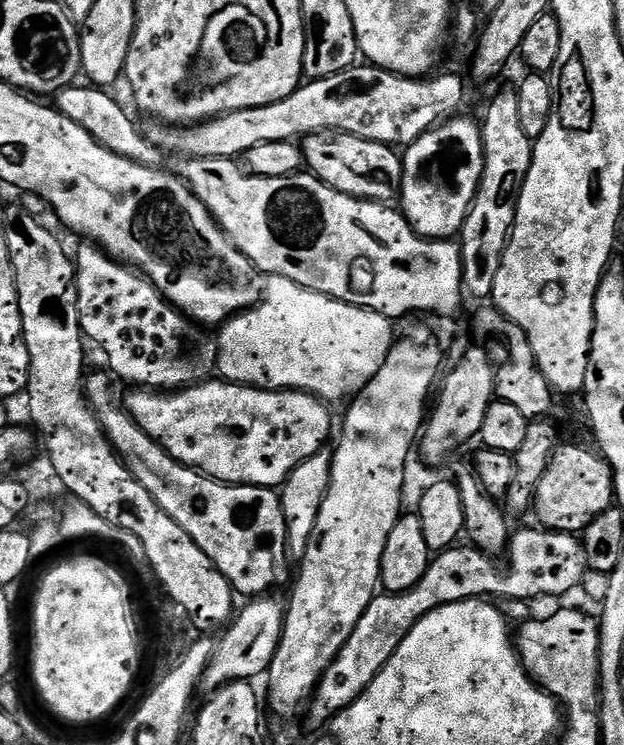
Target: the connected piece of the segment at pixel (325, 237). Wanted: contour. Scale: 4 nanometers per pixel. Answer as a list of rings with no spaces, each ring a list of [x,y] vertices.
[[[184,158],[179,162],[181,164],[174,168],[175,175],[208,207],[208,213],[216,219],[236,249],[261,273],[281,276],[303,288],[359,308],[381,312],[389,318],[408,316],[411,312],[452,316],[459,310],[464,286],[459,243],[421,238],[399,207],[342,194],[311,174],[266,178],[246,174],[241,165],[241,169],[236,165],[239,163],[235,159]]]

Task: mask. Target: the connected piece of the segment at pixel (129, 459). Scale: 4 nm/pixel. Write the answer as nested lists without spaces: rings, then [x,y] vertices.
[[[96,372],[93,376],[91,373],[87,377],[86,399],[109,443],[115,448],[117,456],[132,471],[134,478],[142,482],[142,486],[146,486],[154,502],[158,502],[158,506],[162,506],[162,510],[166,510],[166,514],[170,514],[170,518],[174,518],[174,522],[178,522],[178,526],[182,526],[182,530],[186,530],[186,534],[194,538],[194,542],[203,550],[206,558],[210,558],[212,565],[232,583],[233,593],[240,595],[241,592],[242,595],[248,596],[244,598],[260,598],[271,593],[268,591],[275,584],[280,584],[287,578],[288,560],[290,561],[286,518],[279,495],[271,488],[255,488],[253,484],[221,484],[219,480],[205,476],[195,468],[186,468],[178,463],[132,421],[132,417],[121,405],[120,408],[116,405],[116,400],[112,397],[113,381],[109,373],[104,372]]]

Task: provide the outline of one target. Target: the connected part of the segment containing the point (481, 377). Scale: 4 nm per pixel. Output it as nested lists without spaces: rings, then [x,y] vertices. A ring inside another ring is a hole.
[[[469,347],[464,357],[455,361],[451,367],[452,373],[445,380],[443,377],[442,387],[439,389],[440,397],[438,392],[434,407],[418,440],[418,452],[424,455],[424,460],[428,464],[444,464],[459,444],[464,444],[467,440],[475,441],[482,430],[482,421],[486,419],[486,410],[496,396],[494,360],[491,360],[482,349]]]

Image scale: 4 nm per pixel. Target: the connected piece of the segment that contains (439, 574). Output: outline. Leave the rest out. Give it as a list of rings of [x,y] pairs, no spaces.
[[[539,526],[531,527],[524,528],[517,536],[515,533],[511,537],[506,549],[508,565],[505,568],[496,564],[500,562],[487,556],[479,548],[453,546],[445,548],[429,563],[426,574],[422,574],[420,581],[410,590],[373,596],[370,606],[366,606],[366,614],[362,614],[358,626],[354,626],[354,634],[350,634],[346,646],[342,646],[342,650],[336,656],[336,661],[326,669],[324,677],[316,686],[316,691],[310,701],[313,722],[327,725],[336,713],[343,708],[349,708],[363,694],[366,686],[370,686],[370,682],[374,682],[374,678],[382,670],[382,666],[386,666],[386,662],[390,662],[394,650],[398,650],[398,646],[402,646],[406,634],[410,634],[410,630],[414,630],[416,623],[436,608],[473,598],[505,596],[508,600],[536,600],[539,596],[564,596],[567,592],[577,591],[581,587],[585,572],[588,571],[583,543],[570,532],[549,532]]]

